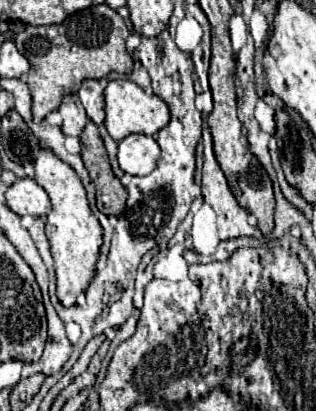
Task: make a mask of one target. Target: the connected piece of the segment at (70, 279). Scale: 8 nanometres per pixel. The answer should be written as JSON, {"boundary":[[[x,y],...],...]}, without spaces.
{"boundary":[[[41,147],[37,159],[35,159],[35,177],[33,177],[49,195],[51,199],[51,213],[47,215],[45,223],[45,235],[51,245],[51,255],[55,261],[55,273],[57,273],[57,297],[63,303],[63,307],[75,305],[75,299],[81,291],[87,289],[91,273],[95,271],[99,247],[103,243],[103,229],[99,221],[93,217],[83,183],[79,181],[77,173],[63,163],[51,149]]]}

